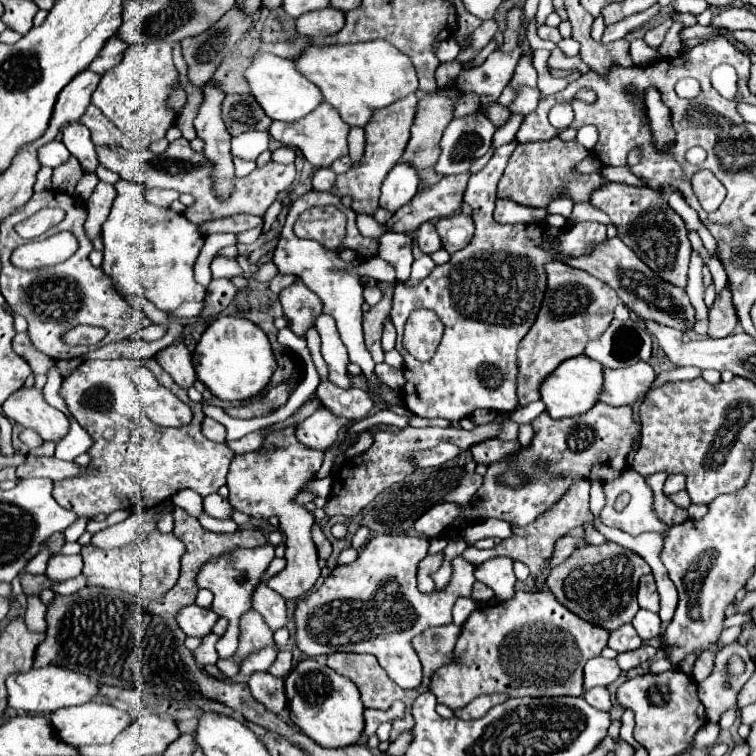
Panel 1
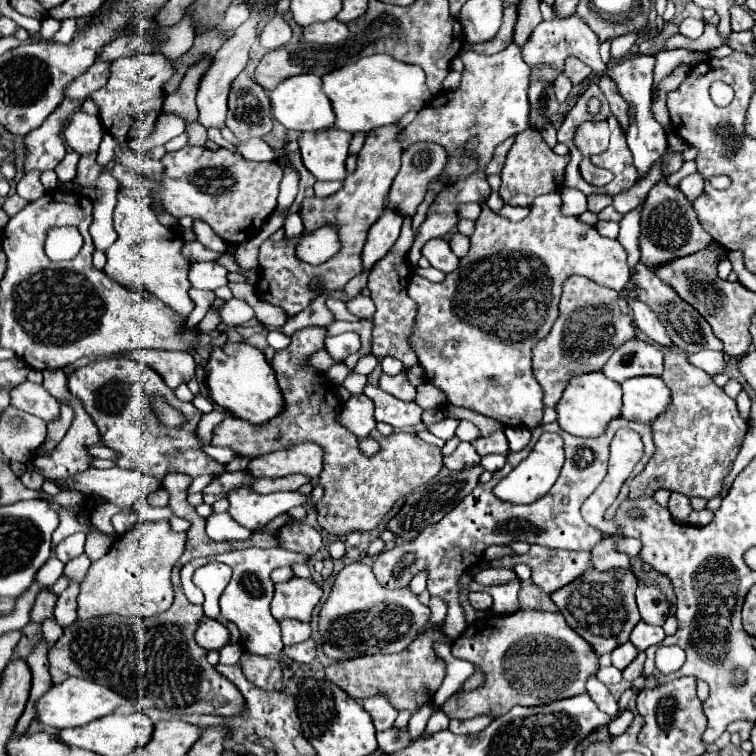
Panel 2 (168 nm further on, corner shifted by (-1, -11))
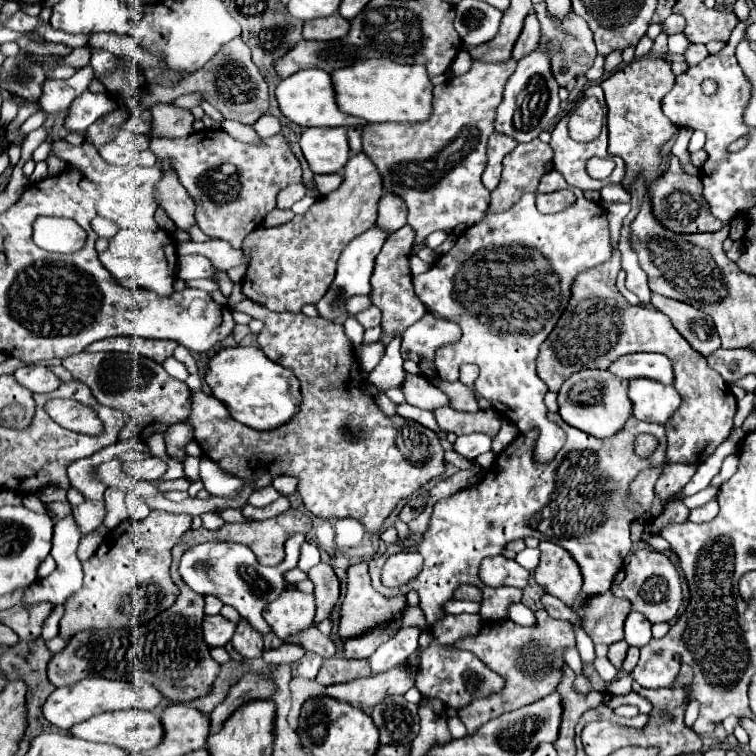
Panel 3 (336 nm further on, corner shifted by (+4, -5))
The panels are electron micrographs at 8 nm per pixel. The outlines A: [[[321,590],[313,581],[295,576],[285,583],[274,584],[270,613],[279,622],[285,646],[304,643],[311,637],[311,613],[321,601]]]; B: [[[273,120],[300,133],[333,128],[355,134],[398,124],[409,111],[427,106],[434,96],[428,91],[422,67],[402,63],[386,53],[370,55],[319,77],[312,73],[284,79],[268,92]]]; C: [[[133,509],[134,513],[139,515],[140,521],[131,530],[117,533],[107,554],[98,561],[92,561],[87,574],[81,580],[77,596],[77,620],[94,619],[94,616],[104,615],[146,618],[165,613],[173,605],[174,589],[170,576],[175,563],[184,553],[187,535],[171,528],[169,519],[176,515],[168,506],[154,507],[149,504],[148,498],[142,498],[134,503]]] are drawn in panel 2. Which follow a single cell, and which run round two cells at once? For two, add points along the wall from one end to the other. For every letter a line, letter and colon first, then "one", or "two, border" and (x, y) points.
A: two, border (279, 622), (283, 618), (293, 618), (308, 624)
B: two, border (322, 77), (322, 91), (330, 102), (335, 118), (332, 127)
C: two, border (140, 519), (154, 520), (168, 520)

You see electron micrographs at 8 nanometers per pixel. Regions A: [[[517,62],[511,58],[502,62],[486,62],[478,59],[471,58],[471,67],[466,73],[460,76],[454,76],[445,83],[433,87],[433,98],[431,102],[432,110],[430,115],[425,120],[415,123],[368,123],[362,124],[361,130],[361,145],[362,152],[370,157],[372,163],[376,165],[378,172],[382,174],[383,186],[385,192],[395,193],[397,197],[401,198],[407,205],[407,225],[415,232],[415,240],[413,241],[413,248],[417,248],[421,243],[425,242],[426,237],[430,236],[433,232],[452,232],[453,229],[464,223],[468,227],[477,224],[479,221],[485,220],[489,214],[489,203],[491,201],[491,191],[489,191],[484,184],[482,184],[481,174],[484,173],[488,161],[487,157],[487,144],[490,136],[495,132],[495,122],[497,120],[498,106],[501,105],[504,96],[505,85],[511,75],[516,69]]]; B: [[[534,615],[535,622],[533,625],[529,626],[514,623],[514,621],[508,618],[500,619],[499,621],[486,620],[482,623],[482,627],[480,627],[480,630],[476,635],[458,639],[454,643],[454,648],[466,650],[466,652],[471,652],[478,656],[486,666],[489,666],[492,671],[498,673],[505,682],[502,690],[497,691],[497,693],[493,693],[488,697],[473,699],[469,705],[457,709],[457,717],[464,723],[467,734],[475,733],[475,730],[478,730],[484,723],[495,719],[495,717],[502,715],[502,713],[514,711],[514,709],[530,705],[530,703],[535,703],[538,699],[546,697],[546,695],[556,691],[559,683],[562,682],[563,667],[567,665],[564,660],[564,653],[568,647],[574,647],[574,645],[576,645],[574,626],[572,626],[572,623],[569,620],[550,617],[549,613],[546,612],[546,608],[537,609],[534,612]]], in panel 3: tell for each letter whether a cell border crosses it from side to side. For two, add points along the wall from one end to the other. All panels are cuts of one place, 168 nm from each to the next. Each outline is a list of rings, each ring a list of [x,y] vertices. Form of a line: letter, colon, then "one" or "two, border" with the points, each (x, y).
A: one
B: one

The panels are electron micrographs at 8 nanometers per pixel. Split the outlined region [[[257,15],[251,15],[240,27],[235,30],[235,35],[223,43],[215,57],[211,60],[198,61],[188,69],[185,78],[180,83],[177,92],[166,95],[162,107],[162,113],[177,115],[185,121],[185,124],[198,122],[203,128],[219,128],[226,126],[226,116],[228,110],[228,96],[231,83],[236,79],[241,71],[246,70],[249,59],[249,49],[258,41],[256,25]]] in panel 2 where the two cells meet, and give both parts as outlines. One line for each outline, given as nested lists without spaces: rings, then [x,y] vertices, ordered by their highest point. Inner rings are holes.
[[[251,15],[240,27],[235,30],[235,35],[223,43],[219,51],[209,65],[207,71],[203,75],[202,81],[199,82],[199,87],[196,95],[196,105],[198,108],[198,123],[203,125],[203,128],[219,128],[226,126],[226,116],[228,110],[228,96],[231,88],[231,83],[236,79],[241,71],[246,70],[249,59],[249,49],[258,41],[256,25],[258,24],[257,15]]]
[[[211,60],[198,61],[188,69],[185,78],[180,83],[177,92],[166,95],[162,107],[162,113],[177,115],[185,121],[185,124],[198,122],[198,108],[196,105],[196,95],[199,82],[202,81],[205,71],[207,71]]]

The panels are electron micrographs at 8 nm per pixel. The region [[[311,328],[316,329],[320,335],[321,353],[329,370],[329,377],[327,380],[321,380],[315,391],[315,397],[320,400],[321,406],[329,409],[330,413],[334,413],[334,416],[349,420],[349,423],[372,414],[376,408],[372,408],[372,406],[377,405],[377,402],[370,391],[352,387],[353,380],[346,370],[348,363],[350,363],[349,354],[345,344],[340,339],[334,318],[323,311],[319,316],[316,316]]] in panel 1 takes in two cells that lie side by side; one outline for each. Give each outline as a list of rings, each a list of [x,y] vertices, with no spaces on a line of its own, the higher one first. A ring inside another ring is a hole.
[[[323,311],[319,316],[316,316],[311,328],[316,329],[318,331],[318,335],[320,335],[321,353],[329,370],[329,380],[334,382],[336,386],[339,386],[339,388],[351,388],[353,380],[346,370],[349,365],[348,363],[350,363],[349,354],[345,344],[343,344],[340,339],[334,318]]]
[[[321,380],[317,386],[315,397],[320,400],[323,408],[329,409],[334,416],[349,420],[349,423],[356,422],[372,414],[377,402],[370,391],[361,388],[339,388],[334,382]]]

